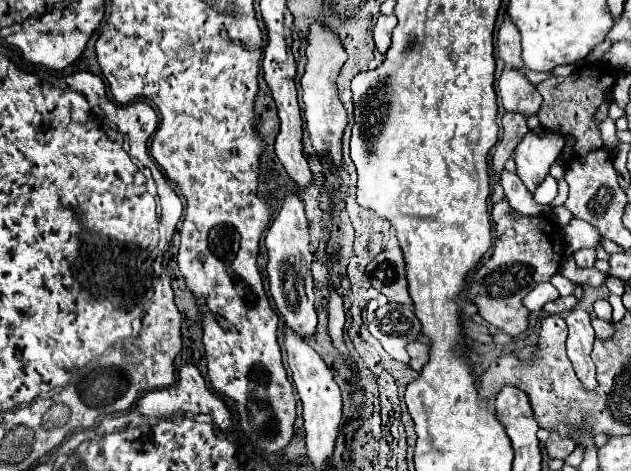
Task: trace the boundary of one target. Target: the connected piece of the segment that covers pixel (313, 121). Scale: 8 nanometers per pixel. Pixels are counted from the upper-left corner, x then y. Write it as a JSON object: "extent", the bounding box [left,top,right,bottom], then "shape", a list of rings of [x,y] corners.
{"extent":[300,21,348,165],"shape":[[[316,21],[310,25],[310,33],[308,33],[308,47],[306,47],[306,71],[304,77],[300,81],[302,85],[302,99],[306,105],[306,123],[308,123],[308,133],[310,133],[310,141],[312,147],[326,155],[328,161],[332,165],[340,165],[342,163],[342,135],[348,123],[346,117],[346,109],[338,99],[338,87],[336,87],[336,77],[340,73],[340,69],[344,67],[348,55],[346,49],[340,41],[340,37],[328,29],[326,23]]]}

